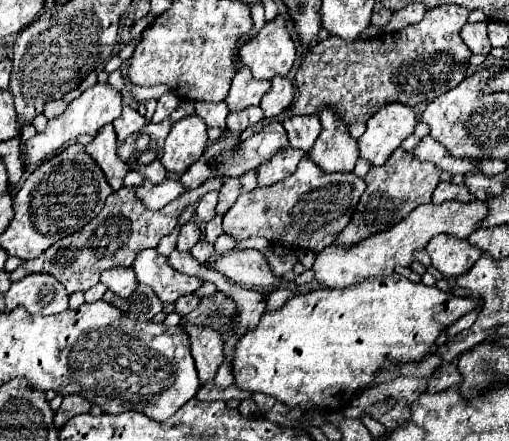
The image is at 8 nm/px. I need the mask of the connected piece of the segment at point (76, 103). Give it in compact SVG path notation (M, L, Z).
M96 83L92 89L84 91L78 99L74 99L72 103L68 103L66 111L54 119L48 121L46 125L46 131L42 133L36 133L32 139L28 139L24 143L24 157L20 157L20 161L28 167L28 165L38 165L42 163L44 159L48 159L50 155L58 153L62 147L70 145L72 141L76 141L80 135L94 135L96 131L100 131L104 125L112 123L114 119L118 119L122 111L122 95L118 91L114 91L108 83L102 85L102 83Z

